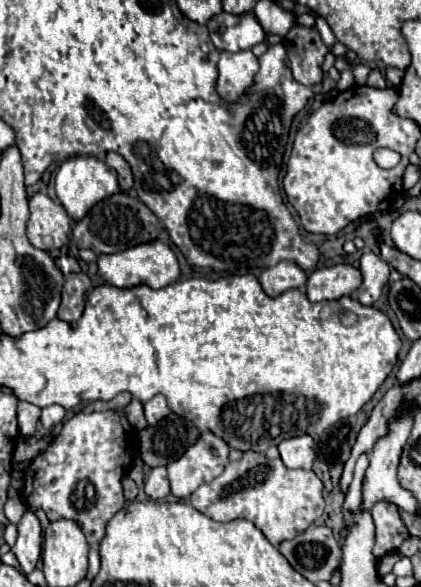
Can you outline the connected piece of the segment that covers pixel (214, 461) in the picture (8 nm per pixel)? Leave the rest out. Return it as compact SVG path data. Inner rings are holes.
M209 431L201 433L197 443L189 447L181 459L167 465L171 495L177 499L187 499L199 485L219 477L229 461L227 455L229 445L223 439Z

